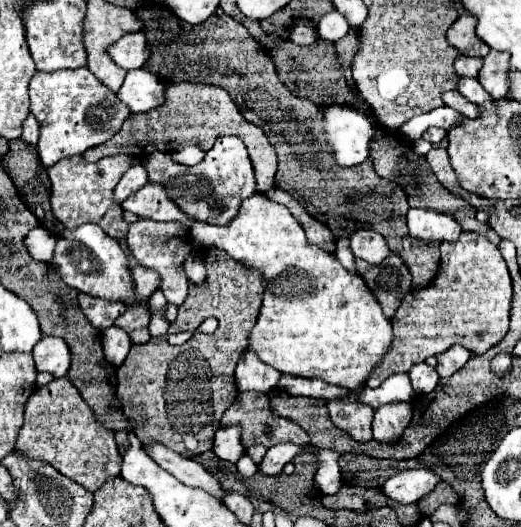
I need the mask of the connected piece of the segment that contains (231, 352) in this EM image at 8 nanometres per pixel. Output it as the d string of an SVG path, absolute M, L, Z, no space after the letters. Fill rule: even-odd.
M199 248L197 254L203 254L201 260L205 262L207 278L201 284L189 282L189 296L187 302L179 308L179 316L175 322L169 324L169 330L165 336L151 338L143 346L131 346L131 352L123 366L117 368L117 396L123 402L123 414L135 422L133 432L143 442L143 446L149 444L163 444L177 452L183 458L195 458L207 450L211 450L211 440L215 430L221 426L223 412L231 406L231 402L237 396L237 384L235 384L235 366L243 352L247 350L247 338L257 322L257 314L263 300L263 274L259 270L247 268L245 264L229 258L219 248ZM205 318L217 318L219 328L211 334L199 332L201 322ZM179 332L191 332L191 338L183 346L171 346L167 342L167 336L179 334Z

